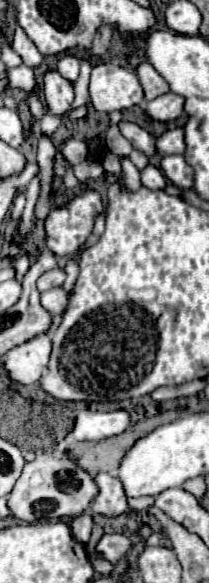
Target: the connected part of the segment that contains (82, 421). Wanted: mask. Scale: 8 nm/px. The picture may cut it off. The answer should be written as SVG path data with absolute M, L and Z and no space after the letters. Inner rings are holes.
M84 409L76 415L72 435L76 441L102 441L112 435L124 433L130 427L130 415L126 411L90 411Z

